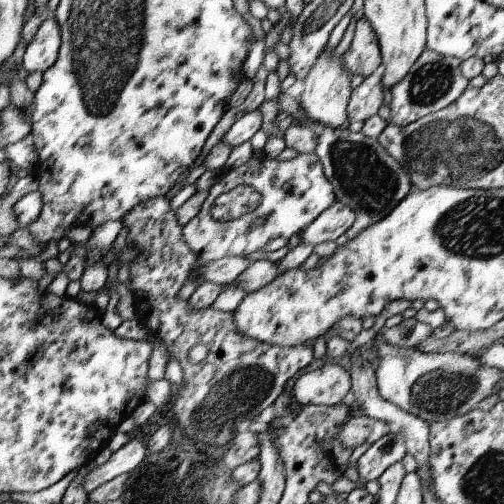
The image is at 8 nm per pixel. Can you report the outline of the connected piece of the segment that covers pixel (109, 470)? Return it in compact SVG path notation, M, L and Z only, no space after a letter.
M135 434L125 446L121 446L117 452L111 454L111 458L103 464L97 466L93 472L89 472L83 480L83 488L85 492L93 492L95 488L99 488L101 484L113 480L119 474L127 474L131 472L135 466L139 466L143 462L143 458L147 456L147 446L141 442L141 434Z

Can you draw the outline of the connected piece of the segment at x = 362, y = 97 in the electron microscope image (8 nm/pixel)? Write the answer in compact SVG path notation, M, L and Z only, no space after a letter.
M379 66L371 76L367 76L359 86L351 90L349 104L347 104L347 118L349 122L365 122L367 118L375 116L383 106L383 86L381 86L381 72Z

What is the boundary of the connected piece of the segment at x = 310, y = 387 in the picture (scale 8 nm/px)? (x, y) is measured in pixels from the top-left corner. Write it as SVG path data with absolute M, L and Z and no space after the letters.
M323 364L295 380L291 396L299 406L337 406L351 390L351 376L339 364Z

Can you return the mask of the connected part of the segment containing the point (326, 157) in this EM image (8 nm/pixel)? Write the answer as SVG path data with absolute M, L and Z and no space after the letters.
M269 72L265 78L265 100L277 98L281 112L289 112L295 122L305 122L317 134L315 154L323 166L325 178L327 178L327 182L331 182L337 202L343 202L345 206L349 206L355 212L353 226L341 238L335 240L337 248L339 248L345 242L353 240L367 226L373 226L375 222L383 220L413 190L411 176L407 170L401 168L399 162L395 162L395 158L391 158L391 154L387 154L387 150L379 144L379 140L367 138L361 132L351 134L351 132L347 132L347 128L327 128L327 126L319 126L319 124L309 122L305 112L301 110L299 102L285 96L285 92L281 94L279 84L281 82L277 80L277 74Z

